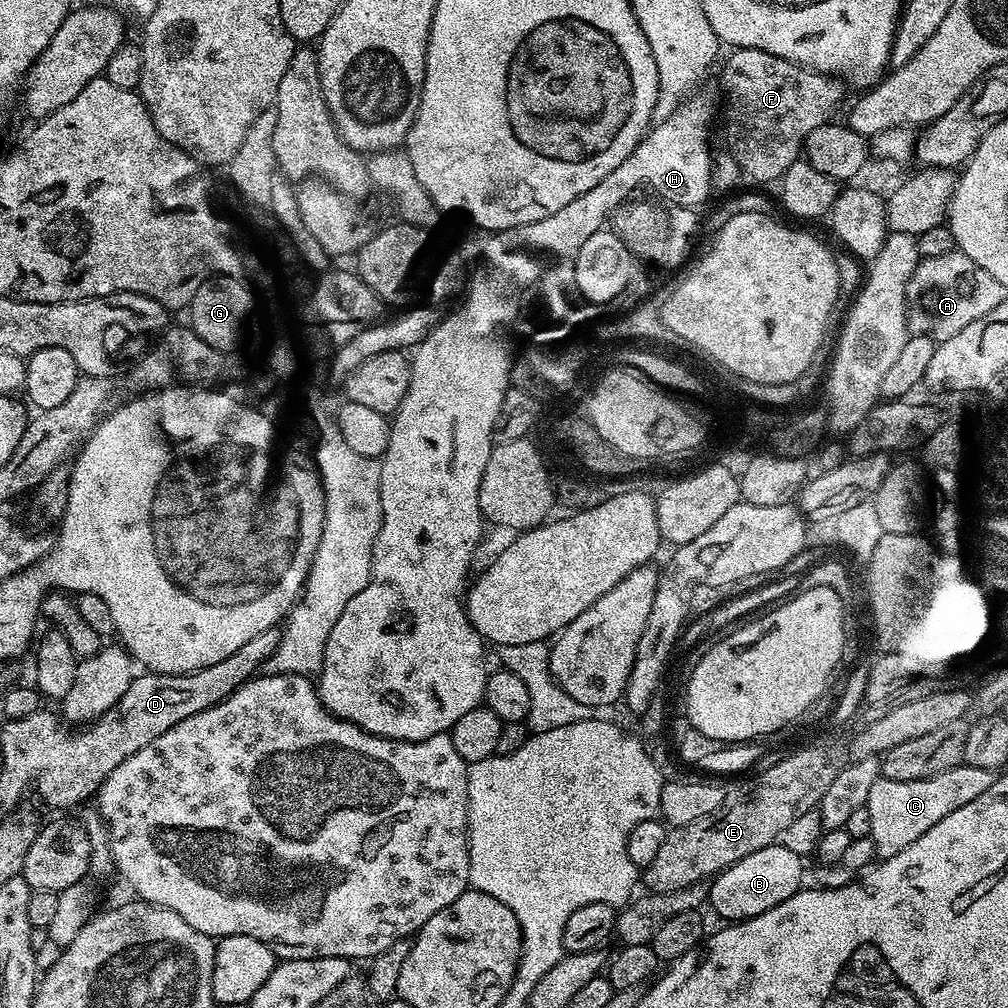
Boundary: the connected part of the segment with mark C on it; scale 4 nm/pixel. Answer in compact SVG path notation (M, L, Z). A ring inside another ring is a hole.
M962 763L956 768L946 770L929 780L914 782L894 782L879 779L870 786L870 798L867 807L870 810L870 836L876 847L876 855L880 860L889 860L894 854L906 850L910 842L918 842L930 826L942 822L946 814L954 814L966 802L974 802L974 798L986 794L996 781L997 773L990 770L978 770L978 766Z

